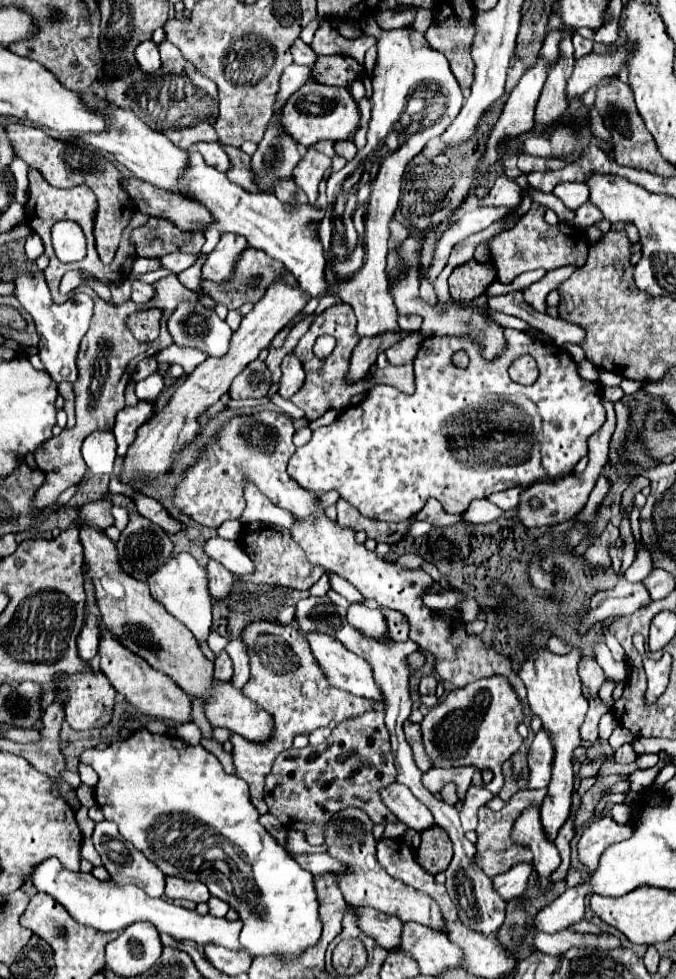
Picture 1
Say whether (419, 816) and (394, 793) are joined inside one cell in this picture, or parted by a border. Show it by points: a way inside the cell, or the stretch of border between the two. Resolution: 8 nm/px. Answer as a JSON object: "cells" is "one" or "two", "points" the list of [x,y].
{"cells":"one","points":[[403,791]]}

